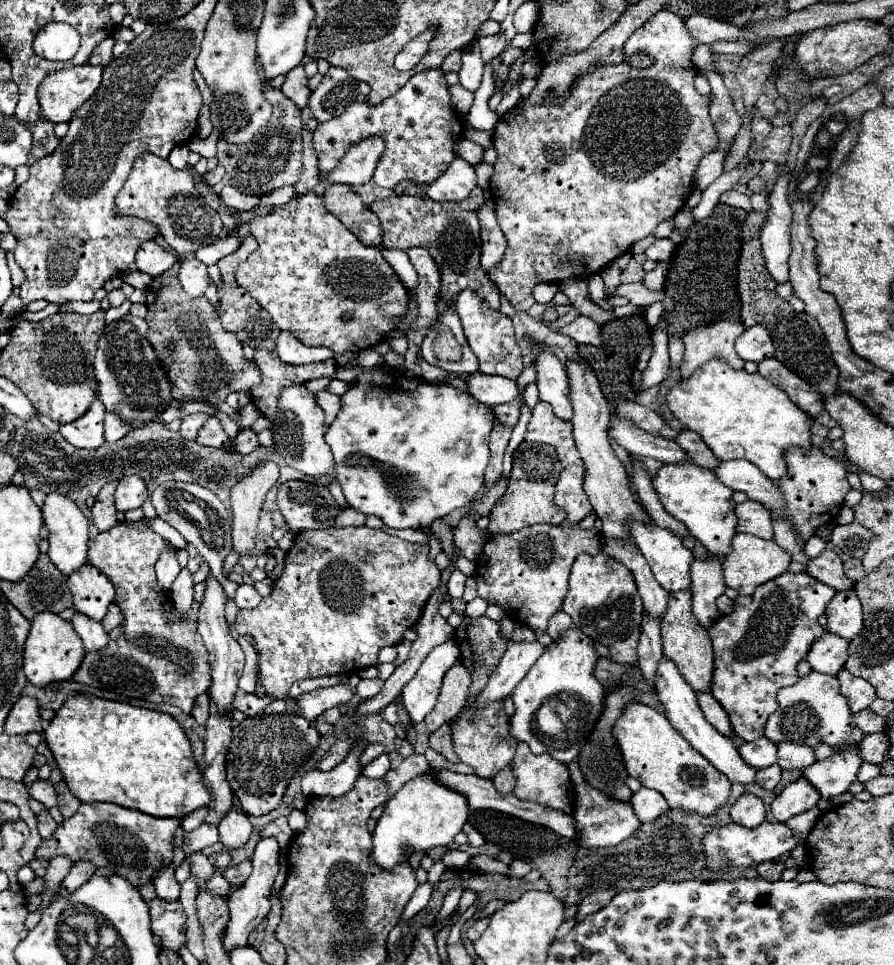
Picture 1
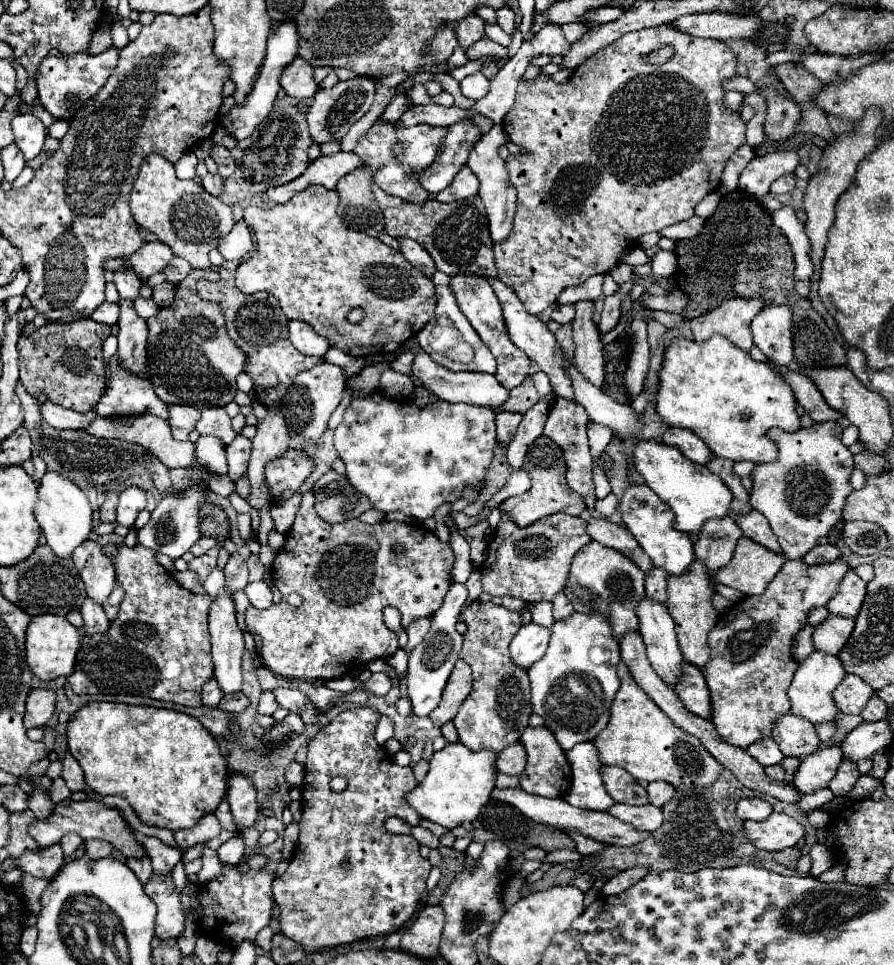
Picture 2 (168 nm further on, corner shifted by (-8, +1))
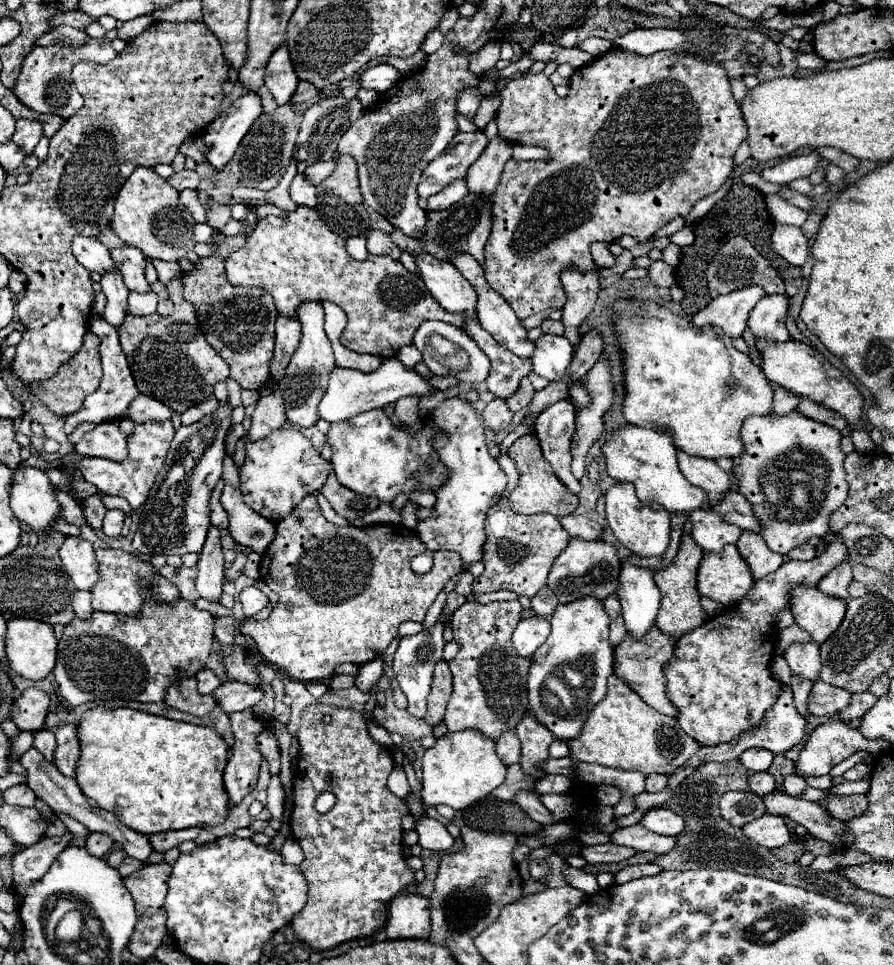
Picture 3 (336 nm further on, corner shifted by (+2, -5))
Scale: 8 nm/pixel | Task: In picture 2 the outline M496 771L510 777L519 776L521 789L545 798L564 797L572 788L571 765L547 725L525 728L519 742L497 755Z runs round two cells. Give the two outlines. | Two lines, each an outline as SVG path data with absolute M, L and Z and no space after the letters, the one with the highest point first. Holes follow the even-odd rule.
M547 725L525 728L520 741L524 746L527 760L525 771L519 775L521 789L529 794L536 794L545 798L556 799L566 796L566 792L572 788L571 765L567 761L566 753L555 740L551 728Z
M519 741L497 755L496 771L510 777L518 777L525 771L526 762L526 752Z

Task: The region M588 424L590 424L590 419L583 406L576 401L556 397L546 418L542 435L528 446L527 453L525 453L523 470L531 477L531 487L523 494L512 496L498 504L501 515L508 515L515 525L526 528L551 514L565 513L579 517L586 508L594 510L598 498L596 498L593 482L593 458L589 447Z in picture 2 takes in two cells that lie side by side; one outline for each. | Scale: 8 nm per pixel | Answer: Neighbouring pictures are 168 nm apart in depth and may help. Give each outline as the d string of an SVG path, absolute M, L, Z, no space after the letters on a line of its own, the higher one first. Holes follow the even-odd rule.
M556 397L546 418L542 436L551 438L561 448L563 458L566 460L567 485L585 501L587 509L594 510L598 498L596 498L596 490L593 482L593 458L589 447L588 424L590 424L590 419L583 406L579 405L576 401Z
M539 436L528 446L523 464L523 470L531 477L531 487L519 496L512 496L503 500L499 505L501 515L508 515L515 525L526 528L541 518L551 514L565 513L579 517L586 509L586 504L579 494L569 488L566 482L566 460L561 448L547 436Z

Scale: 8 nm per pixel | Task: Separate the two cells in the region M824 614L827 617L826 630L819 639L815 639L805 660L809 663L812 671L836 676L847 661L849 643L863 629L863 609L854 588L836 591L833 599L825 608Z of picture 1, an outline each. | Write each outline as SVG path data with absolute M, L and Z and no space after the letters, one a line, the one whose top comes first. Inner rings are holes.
M852 589L836 591L824 612L827 617L826 631L852 641L863 629L861 601Z
M825 630L819 639L815 639L805 660L812 671L836 676L847 661L849 643L847 639Z

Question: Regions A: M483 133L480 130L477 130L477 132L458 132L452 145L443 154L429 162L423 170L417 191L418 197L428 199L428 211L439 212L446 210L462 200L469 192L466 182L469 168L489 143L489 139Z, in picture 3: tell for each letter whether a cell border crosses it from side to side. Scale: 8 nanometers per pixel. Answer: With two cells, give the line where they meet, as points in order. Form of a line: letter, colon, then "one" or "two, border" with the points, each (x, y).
A: two, border (465, 179), (455, 179), (428, 199)

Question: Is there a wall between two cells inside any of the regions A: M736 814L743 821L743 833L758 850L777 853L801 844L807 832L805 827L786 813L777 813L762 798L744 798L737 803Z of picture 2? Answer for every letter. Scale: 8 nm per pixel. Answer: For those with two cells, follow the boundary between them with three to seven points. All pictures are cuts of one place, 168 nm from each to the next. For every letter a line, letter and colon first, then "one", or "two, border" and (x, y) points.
A: two, border (773, 810), (765, 819), (747, 819), (743, 822)

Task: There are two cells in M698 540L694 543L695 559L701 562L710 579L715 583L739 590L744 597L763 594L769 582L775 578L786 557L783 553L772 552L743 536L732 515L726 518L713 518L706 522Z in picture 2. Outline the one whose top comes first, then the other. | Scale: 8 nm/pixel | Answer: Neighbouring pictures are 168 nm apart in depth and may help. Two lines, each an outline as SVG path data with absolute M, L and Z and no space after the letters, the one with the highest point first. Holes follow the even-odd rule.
M732 515L726 518L713 518L706 522L698 540L694 543L695 559L701 562L710 579L725 568L733 557L739 538L743 531L736 526Z
M742 536L731 561L715 574L713 582L739 590L744 597L761 595L785 561L783 553L772 552L751 538Z

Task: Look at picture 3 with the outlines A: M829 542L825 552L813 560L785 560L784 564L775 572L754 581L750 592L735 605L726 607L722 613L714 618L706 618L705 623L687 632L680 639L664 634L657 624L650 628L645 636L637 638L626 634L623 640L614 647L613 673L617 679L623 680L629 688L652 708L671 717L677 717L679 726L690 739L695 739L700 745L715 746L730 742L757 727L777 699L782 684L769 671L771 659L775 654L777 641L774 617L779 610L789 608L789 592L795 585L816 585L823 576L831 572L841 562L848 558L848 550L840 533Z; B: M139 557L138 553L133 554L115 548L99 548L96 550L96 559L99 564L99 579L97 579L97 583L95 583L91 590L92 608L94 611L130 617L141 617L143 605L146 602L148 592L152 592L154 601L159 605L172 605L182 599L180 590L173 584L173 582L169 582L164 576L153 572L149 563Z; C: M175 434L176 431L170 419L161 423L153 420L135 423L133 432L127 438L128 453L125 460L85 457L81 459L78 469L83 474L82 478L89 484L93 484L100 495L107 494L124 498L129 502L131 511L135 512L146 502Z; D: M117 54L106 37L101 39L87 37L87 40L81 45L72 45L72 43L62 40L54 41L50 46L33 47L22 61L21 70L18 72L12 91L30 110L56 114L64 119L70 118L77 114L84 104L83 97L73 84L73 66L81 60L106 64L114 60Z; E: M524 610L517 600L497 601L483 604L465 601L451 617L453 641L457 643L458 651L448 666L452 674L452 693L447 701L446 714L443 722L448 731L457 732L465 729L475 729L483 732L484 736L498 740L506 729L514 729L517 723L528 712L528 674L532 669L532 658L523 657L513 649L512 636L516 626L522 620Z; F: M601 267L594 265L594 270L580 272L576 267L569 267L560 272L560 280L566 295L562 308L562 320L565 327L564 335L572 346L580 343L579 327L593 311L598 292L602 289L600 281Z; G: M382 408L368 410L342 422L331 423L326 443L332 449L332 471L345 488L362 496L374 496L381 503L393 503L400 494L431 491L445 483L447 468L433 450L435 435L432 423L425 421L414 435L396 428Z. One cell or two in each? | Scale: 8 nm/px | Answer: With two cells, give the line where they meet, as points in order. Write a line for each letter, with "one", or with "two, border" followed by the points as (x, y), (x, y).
A: two, border (676, 639), (671, 650), (672, 653), (663, 667), (665, 695), (676, 709), (676, 716)
B: one
C: one
D: one
E: one
F: one
G: one

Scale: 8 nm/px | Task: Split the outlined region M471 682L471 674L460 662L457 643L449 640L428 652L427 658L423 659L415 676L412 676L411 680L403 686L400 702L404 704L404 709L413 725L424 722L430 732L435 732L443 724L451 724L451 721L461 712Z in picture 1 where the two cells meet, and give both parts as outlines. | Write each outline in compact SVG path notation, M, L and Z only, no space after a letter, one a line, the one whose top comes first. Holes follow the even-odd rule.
M454 640L440 643L427 658L411 680L403 686L400 702L414 724L424 722L425 716L435 708L445 673L460 662L460 650Z
M461 662L445 673L435 708L425 716L424 725L435 732L443 724L451 724L465 705L472 677Z

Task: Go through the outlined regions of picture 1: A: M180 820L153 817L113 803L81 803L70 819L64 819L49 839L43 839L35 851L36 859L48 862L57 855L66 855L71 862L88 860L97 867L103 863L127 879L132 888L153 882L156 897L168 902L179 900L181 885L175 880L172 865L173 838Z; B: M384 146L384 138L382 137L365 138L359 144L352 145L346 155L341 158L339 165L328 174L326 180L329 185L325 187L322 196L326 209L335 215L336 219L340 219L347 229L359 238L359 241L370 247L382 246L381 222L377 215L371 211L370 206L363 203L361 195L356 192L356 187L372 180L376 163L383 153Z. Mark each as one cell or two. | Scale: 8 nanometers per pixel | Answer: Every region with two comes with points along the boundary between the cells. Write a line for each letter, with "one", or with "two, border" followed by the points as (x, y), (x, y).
A: two, border (171, 864), (164, 865), (155, 874), (153, 882)
B: two, border (329, 183), (342, 182), (355, 188)

